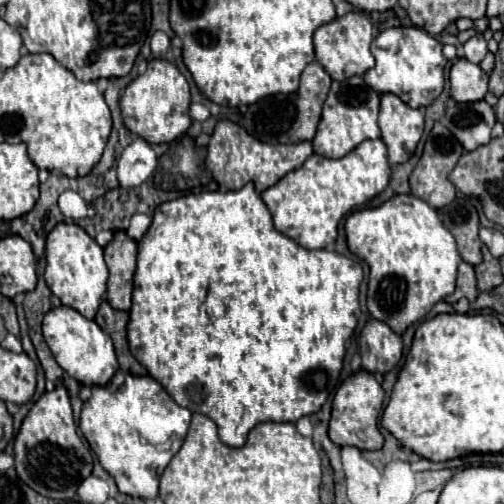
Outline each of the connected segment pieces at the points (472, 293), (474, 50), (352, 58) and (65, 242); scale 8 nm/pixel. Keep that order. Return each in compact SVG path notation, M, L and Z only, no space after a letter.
M461 262L459 264L459 276L457 276L457 286L455 292L447 296L449 304L455 304L459 298L467 298L469 302L475 302L477 298L477 278L475 278L475 270L471 264Z
M481 34L473 36L471 40L467 40L463 48L465 48L465 58L469 62L473 62L473 64L479 64L487 54L487 42L485 42L485 38Z
M351 12L347 16L335 18L333 22L317 28L317 32L313 36L315 58L333 80L345 80L345 78L351 78L355 74L365 74L367 70L371 70L375 66L375 58L369 50L371 40L373 40L371 20L361 12Z
M57 224L47 236L47 268L45 282L49 290L61 300L63 306L77 310L81 316L93 320L107 294L107 266L103 260L103 248L77 224Z

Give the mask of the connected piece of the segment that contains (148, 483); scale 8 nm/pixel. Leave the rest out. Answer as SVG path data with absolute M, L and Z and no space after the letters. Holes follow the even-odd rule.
M117 372L109 384L105 386L95 386L91 388L93 396L83 404L79 428L83 436L87 438L91 450L99 458L99 464L113 476L119 492L133 496L133 498L143 498L143 500L155 500L159 496L159 478L171 458L177 454L181 448L189 422L191 422L191 412L183 406L179 406L159 382L155 382L151 376L133 376L129 372ZM171 440L169 450L157 450L157 444L165 444Z

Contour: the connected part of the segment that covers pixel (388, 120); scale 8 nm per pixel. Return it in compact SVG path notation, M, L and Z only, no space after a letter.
M383 94L379 112L381 138L389 150L389 162L403 164L415 152L423 134L423 112L413 110L399 96Z

